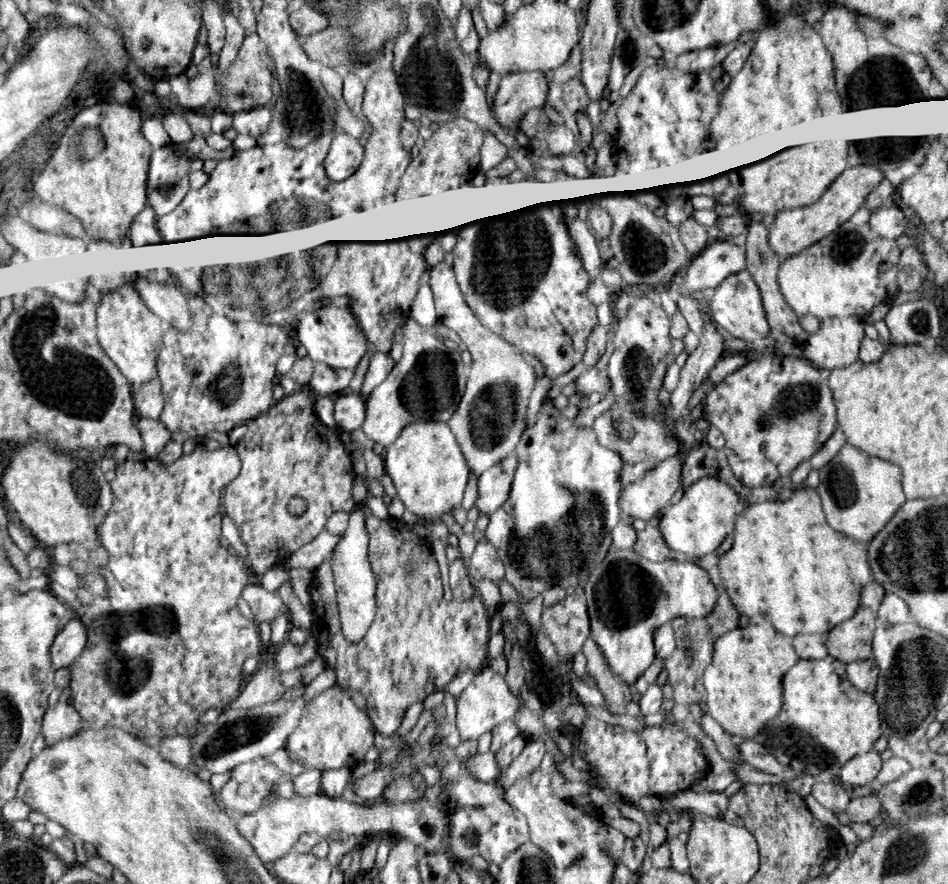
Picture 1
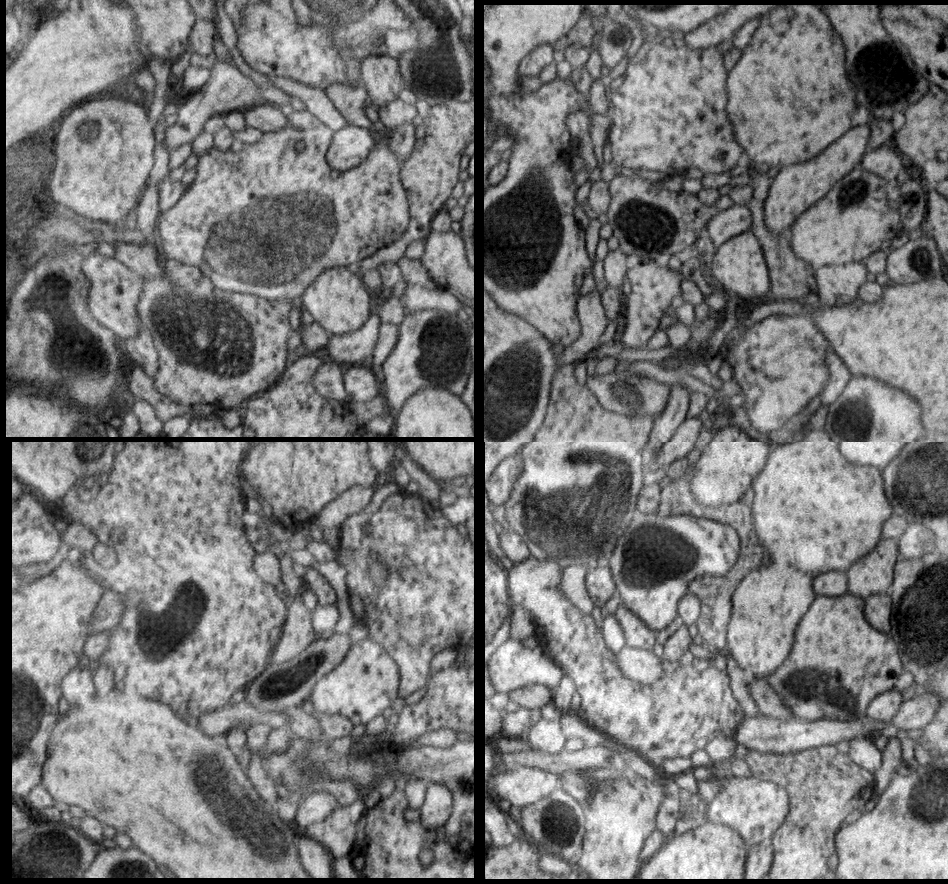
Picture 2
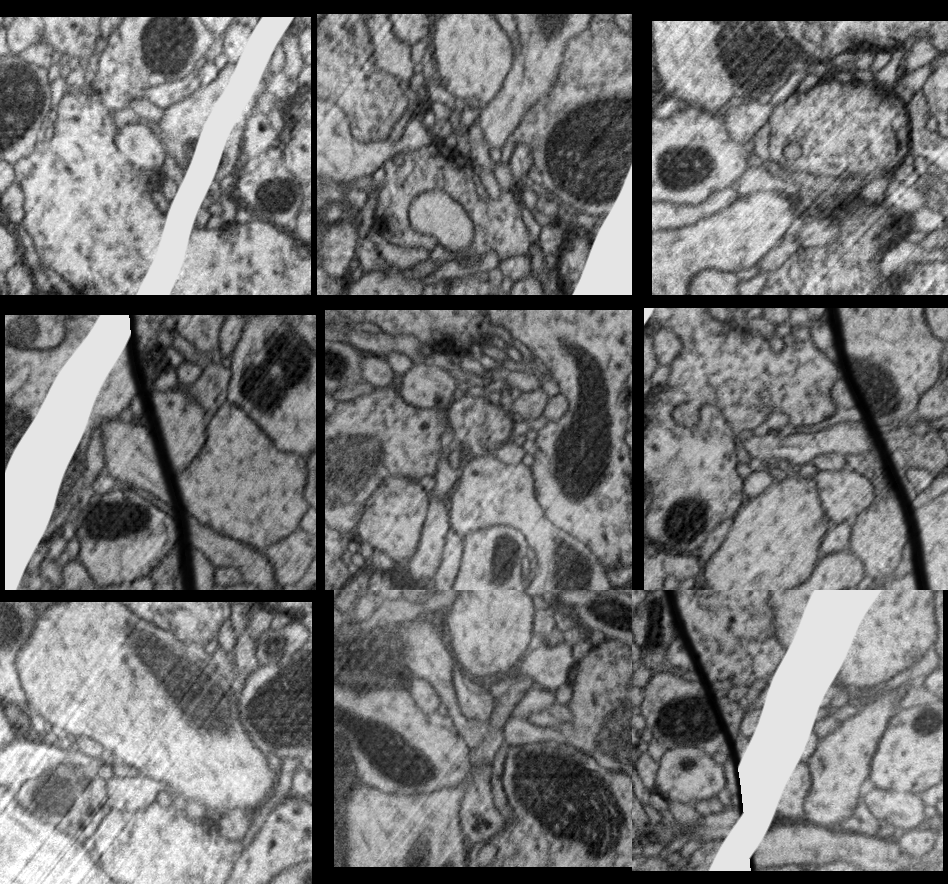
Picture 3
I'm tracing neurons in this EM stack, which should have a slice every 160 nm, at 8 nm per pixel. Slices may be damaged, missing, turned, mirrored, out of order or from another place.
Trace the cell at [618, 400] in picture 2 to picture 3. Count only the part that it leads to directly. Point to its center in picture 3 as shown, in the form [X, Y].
[32, 325]

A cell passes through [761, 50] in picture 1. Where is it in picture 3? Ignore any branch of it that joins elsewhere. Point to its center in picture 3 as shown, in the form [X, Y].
[879, 618]

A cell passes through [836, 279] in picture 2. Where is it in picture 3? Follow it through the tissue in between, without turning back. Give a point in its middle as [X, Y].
[905, 811]

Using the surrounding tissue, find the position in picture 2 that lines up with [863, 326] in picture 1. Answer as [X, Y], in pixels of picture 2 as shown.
[862, 274]

